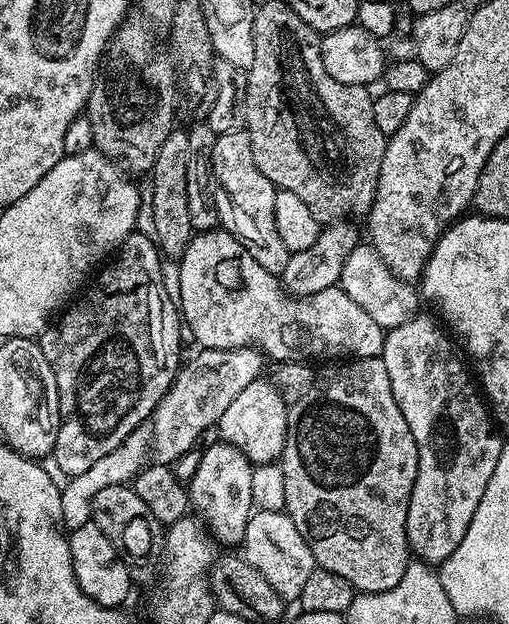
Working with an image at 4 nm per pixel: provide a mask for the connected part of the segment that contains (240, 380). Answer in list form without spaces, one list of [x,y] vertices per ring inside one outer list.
[[[255,347],[251,348],[209,348],[197,351],[192,361],[185,363],[176,373],[172,387],[160,399],[160,404],[150,417],[150,440],[154,445],[154,456],[159,463],[171,465],[186,450],[197,447],[200,435],[207,428],[215,429],[219,425],[222,414],[226,414],[226,406],[250,386],[250,382],[261,379],[260,367],[266,364],[265,357]]]

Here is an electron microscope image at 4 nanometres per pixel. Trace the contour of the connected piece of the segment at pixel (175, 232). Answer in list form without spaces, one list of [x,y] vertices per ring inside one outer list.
[[[180,126],[173,127],[172,132],[162,142],[158,158],[150,173],[152,179],[152,229],[151,235],[157,248],[165,257],[179,258],[194,235],[189,217],[189,199],[186,198],[186,169],[189,166],[188,133]]]

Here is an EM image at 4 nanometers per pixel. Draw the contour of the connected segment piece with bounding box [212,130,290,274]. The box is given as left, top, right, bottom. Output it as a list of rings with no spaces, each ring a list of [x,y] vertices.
[[[247,131],[216,137],[212,178],[218,189],[216,204],[219,227],[229,232],[247,250],[250,258],[258,262],[258,266],[263,266],[268,272],[282,274],[286,270],[290,253],[274,222],[274,198],[278,189],[270,182],[270,178],[266,178],[266,174],[262,174],[262,170],[258,170],[258,162],[254,162],[254,150],[250,150]]]

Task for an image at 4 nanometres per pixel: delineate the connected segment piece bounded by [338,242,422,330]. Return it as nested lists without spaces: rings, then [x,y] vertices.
[[[361,242],[354,250],[350,250],[350,258],[346,258],[346,266],[342,266],[338,287],[350,294],[350,299],[358,302],[358,306],[362,306],[362,310],[366,310],[366,314],[370,314],[370,318],[374,318],[374,322],[378,322],[378,326],[385,330],[397,328],[417,315],[419,308],[416,307],[422,304],[417,289],[409,281],[398,278],[398,274],[394,274],[394,270],[382,262],[368,242]]]

